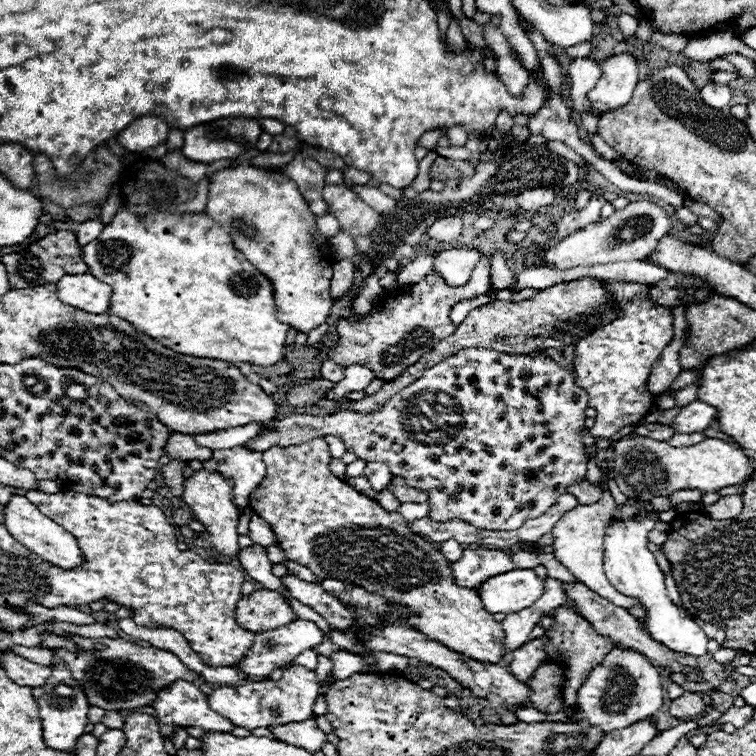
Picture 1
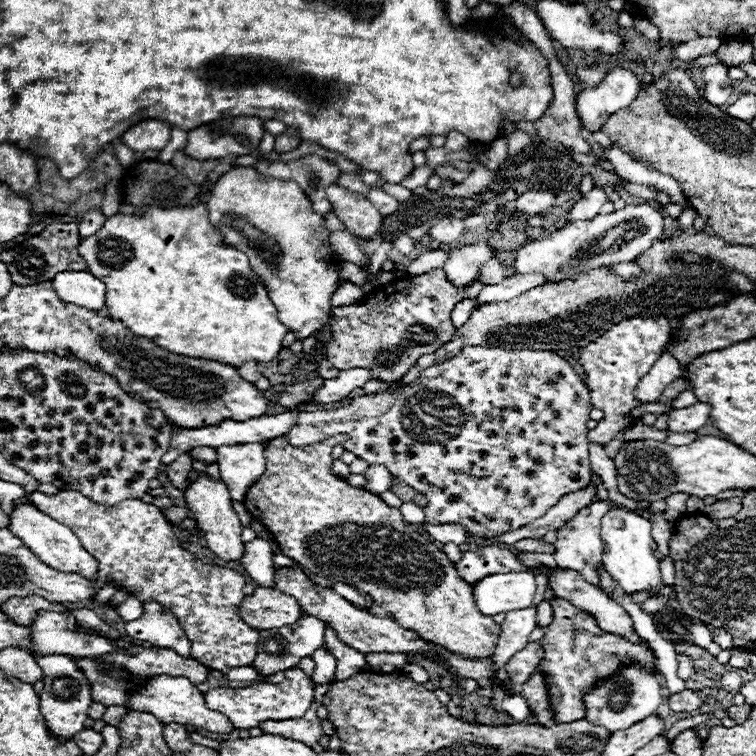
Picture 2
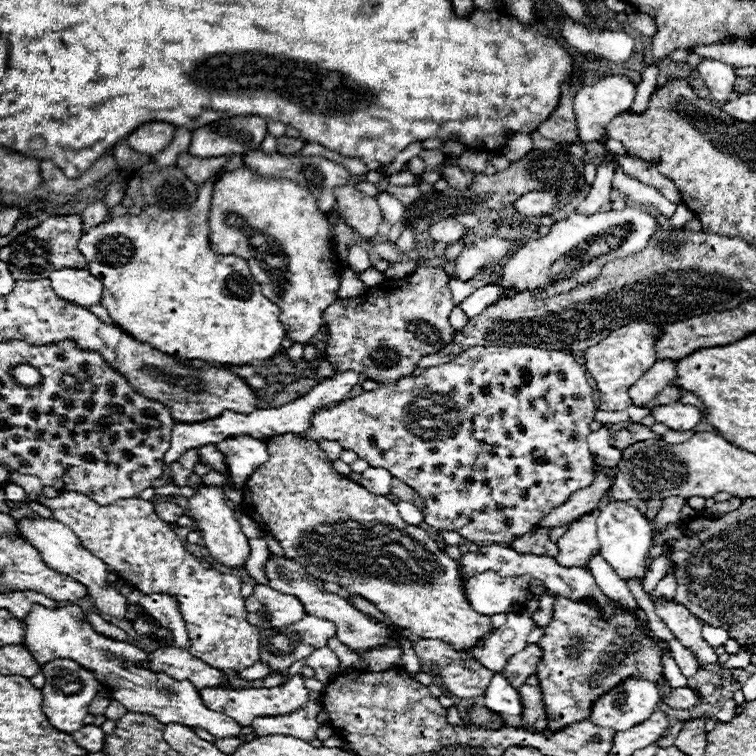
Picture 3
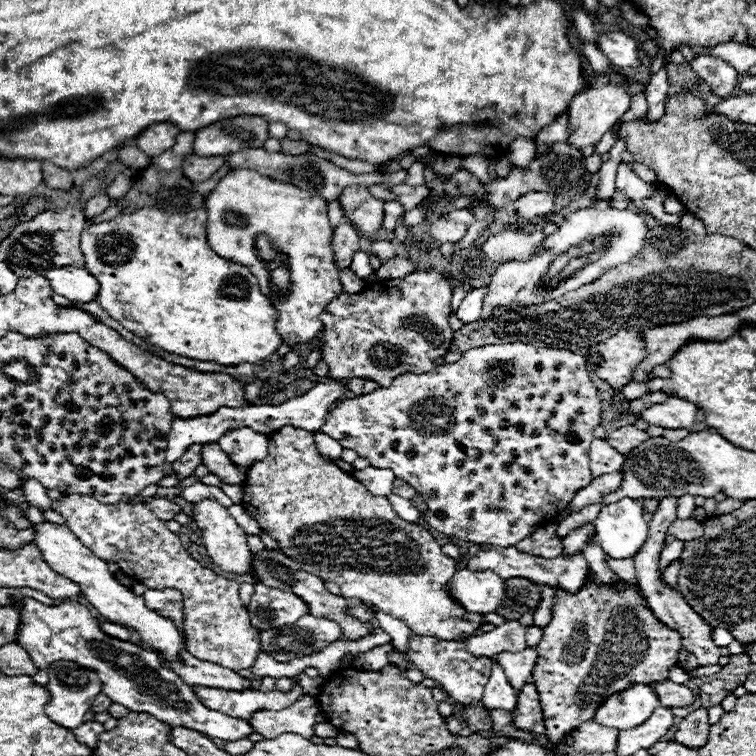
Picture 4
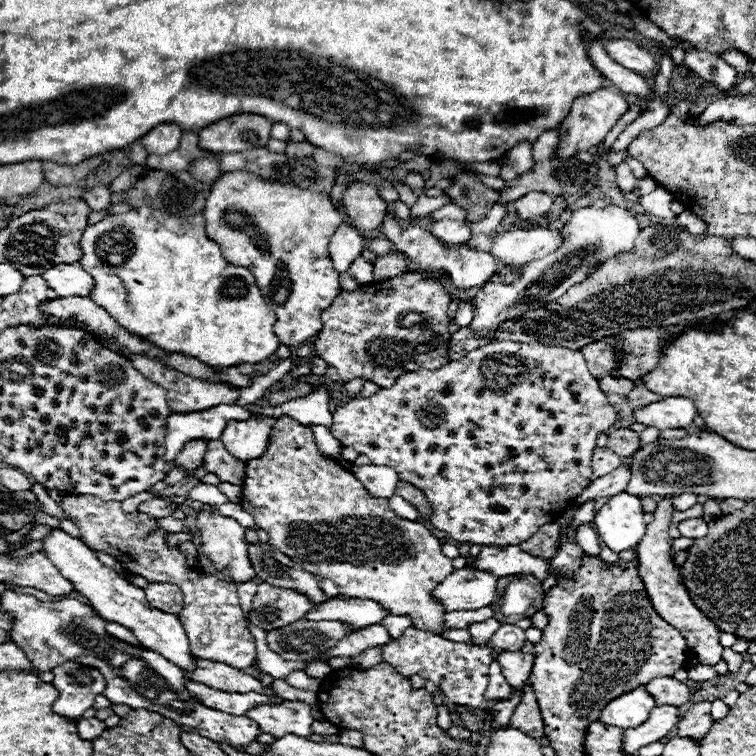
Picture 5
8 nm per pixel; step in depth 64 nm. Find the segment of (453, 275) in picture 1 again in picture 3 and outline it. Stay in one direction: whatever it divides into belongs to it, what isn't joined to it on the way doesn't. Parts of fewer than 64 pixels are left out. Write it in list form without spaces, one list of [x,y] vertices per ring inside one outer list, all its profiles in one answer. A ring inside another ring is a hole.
[[[486,238],[480,242],[468,244],[454,260],[454,276],[466,282],[474,278],[480,268],[504,260],[510,248],[512,248],[512,242],[502,238]]]

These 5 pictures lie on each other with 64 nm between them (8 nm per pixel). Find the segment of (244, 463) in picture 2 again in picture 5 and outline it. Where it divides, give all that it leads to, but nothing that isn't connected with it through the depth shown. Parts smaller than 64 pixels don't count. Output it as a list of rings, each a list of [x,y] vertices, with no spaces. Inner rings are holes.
[[[246,420],[246,422],[228,422],[220,442],[228,448],[234,458],[242,462],[260,458],[268,448],[268,438],[272,430],[268,420]]]

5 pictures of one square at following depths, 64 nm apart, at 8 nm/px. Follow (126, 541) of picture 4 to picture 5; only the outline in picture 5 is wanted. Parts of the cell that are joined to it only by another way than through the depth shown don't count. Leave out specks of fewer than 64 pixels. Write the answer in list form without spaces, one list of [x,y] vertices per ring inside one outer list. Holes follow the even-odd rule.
[[[84,494],[64,496],[60,508],[78,526],[82,542],[94,552],[106,552],[114,558],[124,556],[124,570],[130,574],[140,574],[148,582],[168,582],[180,586],[184,594],[184,610],[180,620],[190,642],[190,652],[196,658],[224,662],[236,670],[254,666],[256,644],[248,630],[248,620],[238,604],[238,586],[190,566],[180,548],[168,546],[168,532],[158,526],[154,516],[142,512],[126,514],[120,510],[120,502],[102,502],[96,496]]]

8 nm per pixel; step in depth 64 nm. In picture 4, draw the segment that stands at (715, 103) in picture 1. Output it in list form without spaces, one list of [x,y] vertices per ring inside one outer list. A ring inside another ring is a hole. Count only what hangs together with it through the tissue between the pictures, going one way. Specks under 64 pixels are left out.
[[[698,56],[690,62],[692,70],[712,88],[714,96],[728,98],[738,82],[738,72],[720,58],[714,56]]]

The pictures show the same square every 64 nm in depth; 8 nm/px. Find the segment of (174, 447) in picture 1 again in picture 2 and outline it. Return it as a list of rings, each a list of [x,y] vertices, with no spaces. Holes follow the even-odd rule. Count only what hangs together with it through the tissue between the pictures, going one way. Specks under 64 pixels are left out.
[[[190,448],[188,454],[190,454],[194,460],[200,460],[200,462],[204,462],[204,464],[216,462],[216,450],[214,450],[214,448]]]

